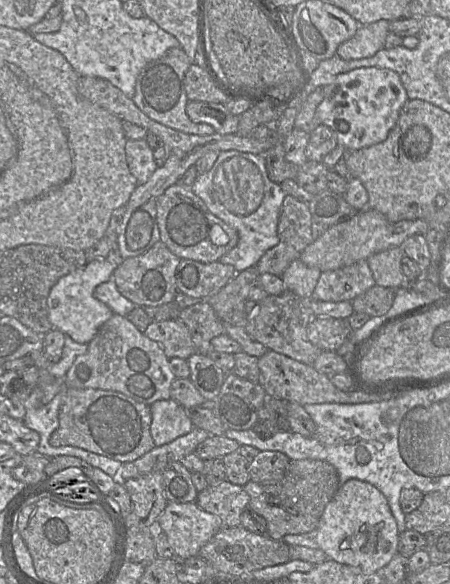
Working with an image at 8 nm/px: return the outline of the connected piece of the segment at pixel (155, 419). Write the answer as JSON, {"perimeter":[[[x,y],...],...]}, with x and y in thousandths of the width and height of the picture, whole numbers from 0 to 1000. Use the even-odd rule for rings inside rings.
{"perimeter":[[[384,683],[349,685],[333,693],[333,741],[344,764],[373,760],[431,733],[413,700]]]}

